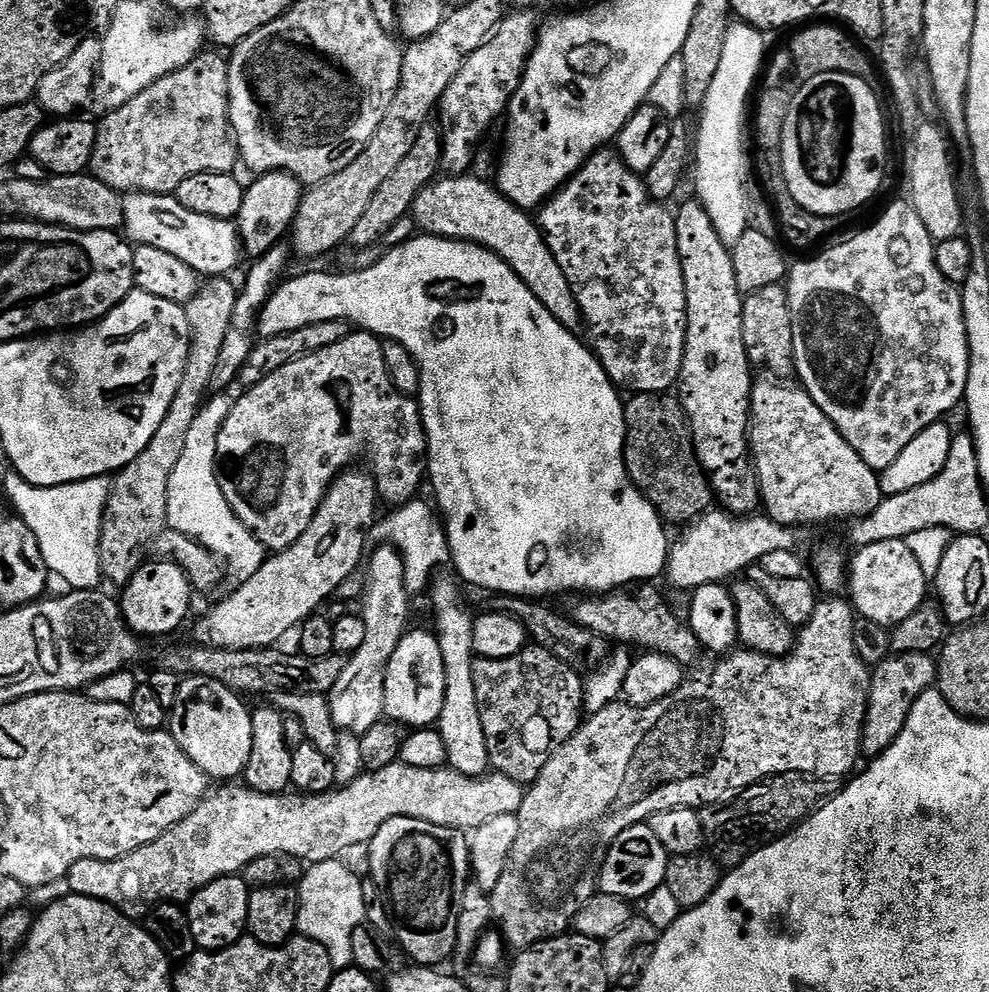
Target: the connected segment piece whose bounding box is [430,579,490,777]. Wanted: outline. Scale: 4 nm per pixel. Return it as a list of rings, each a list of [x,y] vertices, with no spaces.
[[[437,579],[430,588],[432,616],[436,619],[434,635],[442,652],[442,662],[446,670],[446,698],[442,702],[438,730],[442,734],[442,742],[446,742],[447,767],[453,768],[458,774],[483,776],[489,771],[490,765],[486,750],[486,734],[482,734],[482,718],[478,714],[478,698],[474,690],[474,616],[464,609],[464,604],[460,601],[460,592],[456,589],[457,581],[439,580]]]

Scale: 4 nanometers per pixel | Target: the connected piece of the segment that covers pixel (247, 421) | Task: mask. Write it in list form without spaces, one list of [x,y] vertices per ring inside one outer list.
[[[356,330],[349,334],[342,342],[334,346],[326,346],[326,350],[318,350],[299,360],[290,362],[290,366],[282,366],[266,378],[258,390],[248,390],[244,396],[236,396],[230,414],[224,419],[223,426],[216,439],[216,480],[220,483],[222,494],[226,502],[232,507],[232,512],[246,526],[246,530],[256,539],[269,553],[275,554],[284,548],[288,548],[302,534],[306,534],[306,526],[314,518],[320,503],[324,501],[324,495],[328,493],[333,480],[345,471],[355,460],[368,460],[369,469],[376,468],[374,479],[376,491],[381,501],[389,500],[392,506],[408,504],[417,499],[420,483],[426,480],[426,465],[428,463],[428,439],[424,437],[424,421],[420,418],[420,405],[415,399],[409,398],[396,391],[389,378],[386,364],[384,362],[384,344],[371,332]]]

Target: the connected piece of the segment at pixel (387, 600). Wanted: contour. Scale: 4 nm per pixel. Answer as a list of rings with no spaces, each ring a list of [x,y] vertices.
[[[380,546],[380,549],[376,553],[369,555],[366,560],[366,568],[368,564],[368,585],[364,588],[364,609],[362,609],[362,615],[364,621],[366,622],[366,638],[362,641],[362,646],[360,647],[353,656],[345,663],[342,674],[338,678],[338,682],[334,682],[334,690],[328,693],[328,709],[332,715],[332,724],[341,733],[353,732],[353,737],[359,738],[363,732],[370,730],[370,726],[374,726],[378,721],[385,719],[384,714],[384,679],[386,678],[386,670],[388,669],[388,663],[390,658],[394,654],[394,650],[398,650],[398,642],[404,637],[404,633],[409,631],[410,624],[408,624],[408,599],[410,599],[410,593],[404,586],[404,560],[400,557],[400,553],[396,551],[395,548],[391,546]]]

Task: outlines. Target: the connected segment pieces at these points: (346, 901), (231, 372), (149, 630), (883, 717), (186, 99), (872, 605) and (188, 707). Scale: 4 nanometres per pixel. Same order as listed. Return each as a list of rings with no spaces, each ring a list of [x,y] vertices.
[[[341,859],[311,864],[297,887],[296,927],[309,940],[320,942],[330,954],[335,969],[351,965],[347,944],[354,930],[365,923],[366,900],[361,880]]]
[[[283,243],[275,244],[265,256],[259,257],[253,263],[256,265],[249,270],[244,285],[242,283],[239,285],[234,302],[234,314],[230,318],[230,330],[226,334],[226,342],[222,342],[222,351],[218,354],[218,362],[214,365],[210,387],[213,393],[223,393],[231,384],[237,383],[242,370],[242,362],[246,362],[254,343],[252,332],[254,336],[259,314],[264,309],[264,303],[272,297],[272,293],[281,283],[282,277],[285,275],[285,273],[283,274],[284,267],[288,264],[288,256],[290,257],[289,249]]]
[[[163,562],[141,564],[140,569],[123,585],[122,592],[124,597],[118,600],[120,614],[128,628],[141,637],[168,636],[178,631],[180,623],[188,616],[188,607],[194,597],[194,589],[184,571],[176,564]]]
[[[892,654],[871,669],[870,698],[862,730],[861,753],[875,758],[889,748],[902,734],[906,718],[918,698],[938,680],[938,664],[929,654]]]
[[[201,53],[186,66],[163,76],[141,94],[135,95],[130,102],[99,119],[94,150],[88,163],[89,175],[108,188],[171,195],[177,186],[194,174],[225,172],[228,168],[225,160],[234,160],[236,156],[227,109],[227,61],[223,55]]]
[[[902,540],[876,542],[859,549],[857,556],[850,560],[850,571],[846,588],[852,597],[850,603],[863,619],[874,622],[886,629],[893,629],[897,624],[906,622],[918,606],[926,603],[930,592],[930,580],[920,573],[915,558],[910,554],[907,543]]]
[[[189,676],[181,679],[176,701],[170,709],[170,731],[178,746],[213,781],[232,782],[250,762],[252,712],[235,692],[215,684],[210,678]]]

